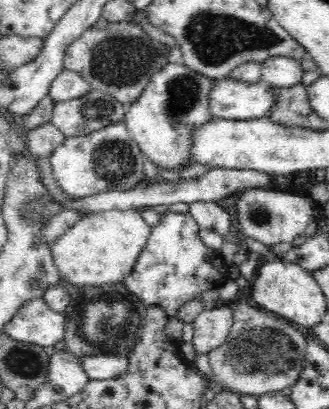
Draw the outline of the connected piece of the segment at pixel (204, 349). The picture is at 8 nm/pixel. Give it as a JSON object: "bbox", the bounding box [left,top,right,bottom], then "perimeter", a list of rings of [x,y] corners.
{"bbox":[194,306,234,354],"perimeter":[[[230,306],[204,310],[194,320],[194,348],[198,354],[210,354],[220,348],[234,326],[234,312]]]}

